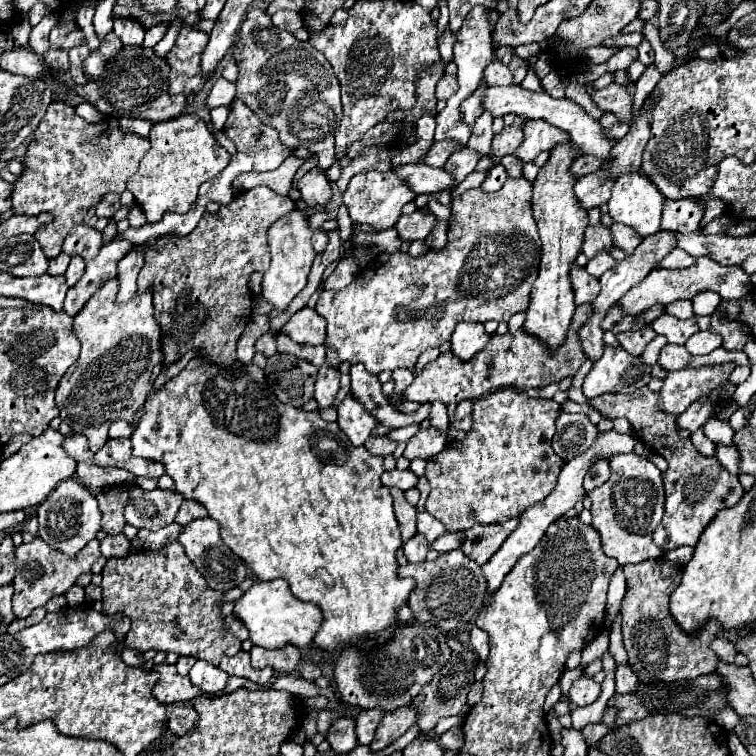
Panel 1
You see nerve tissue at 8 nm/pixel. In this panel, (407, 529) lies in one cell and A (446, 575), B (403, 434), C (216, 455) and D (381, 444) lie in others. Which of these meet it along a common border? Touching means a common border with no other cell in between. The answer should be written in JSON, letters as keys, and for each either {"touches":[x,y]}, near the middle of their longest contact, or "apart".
{"A":"apart","B":"apart","C":{"touches":[395,516]},"D":"apart"}

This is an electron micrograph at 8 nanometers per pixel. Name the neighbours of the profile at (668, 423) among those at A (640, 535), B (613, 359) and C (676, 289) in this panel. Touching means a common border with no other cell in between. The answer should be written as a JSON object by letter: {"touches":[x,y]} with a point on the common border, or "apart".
{"A":{"touches":[662,515]},"B":{"touches":[617,392]},"C":"apart"}

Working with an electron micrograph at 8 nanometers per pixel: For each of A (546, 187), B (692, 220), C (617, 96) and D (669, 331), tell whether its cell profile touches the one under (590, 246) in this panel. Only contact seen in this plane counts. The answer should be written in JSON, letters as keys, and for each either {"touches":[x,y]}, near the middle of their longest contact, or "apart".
{"A":{"touches":[583,238]},"B":"apart","C":"apart","D":"apart"}

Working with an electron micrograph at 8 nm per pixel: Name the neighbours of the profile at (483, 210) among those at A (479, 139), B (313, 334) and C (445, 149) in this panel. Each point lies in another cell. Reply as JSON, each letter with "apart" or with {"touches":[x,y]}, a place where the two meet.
{"A":"apart","B":{"touches":[325,323]},"C":"apart"}

